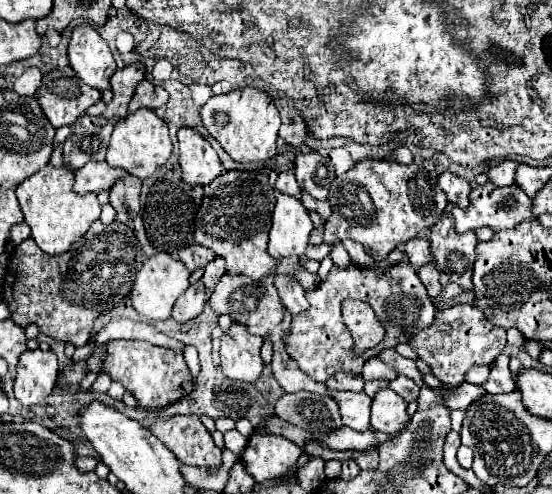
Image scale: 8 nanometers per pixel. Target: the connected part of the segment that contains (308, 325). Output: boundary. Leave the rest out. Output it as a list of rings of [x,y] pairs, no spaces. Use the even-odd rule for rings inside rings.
[[[395,264],[385,272],[381,272],[379,268],[367,270],[351,266],[347,270],[341,270],[339,266],[333,266],[329,276],[315,290],[309,290],[305,296],[309,302],[309,310],[293,316],[289,336],[285,336],[283,342],[285,352],[299,364],[299,368],[319,382],[325,382],[341,370],[361,374],[361,366],[369,358],[379,356],[385,348],[395,348],[401,342],[409,342],[409,336],[431,326],[435,318],[435,306],[427,296],[427,290],[423,288],[417,272],[409,264]],[[347,298],[367,302],[375,310],[377,320],[385,326],[383,340],[375,348],[363,352],[361,356],[353,352],[353,338],[349,330],[343,330],[345,326],[341,318],[341,302]]]

